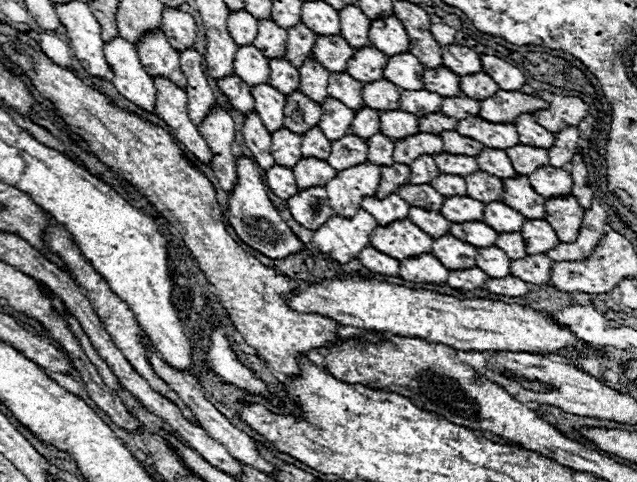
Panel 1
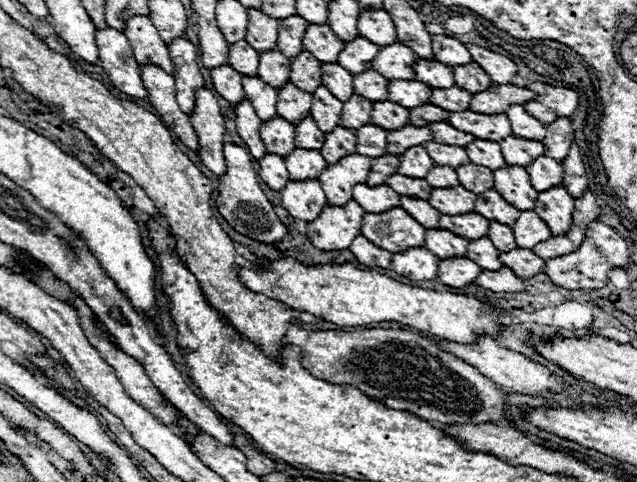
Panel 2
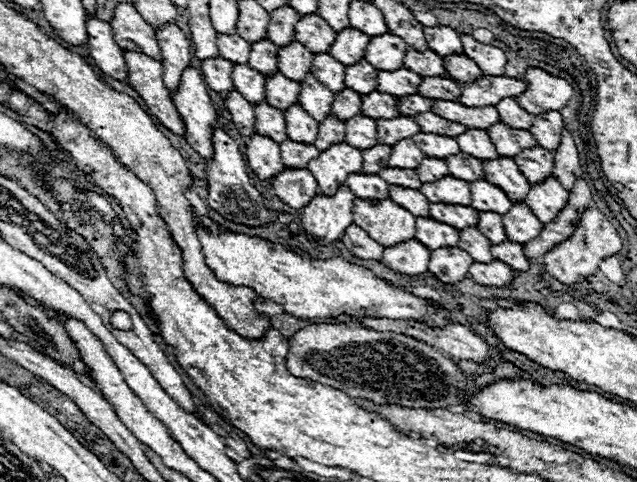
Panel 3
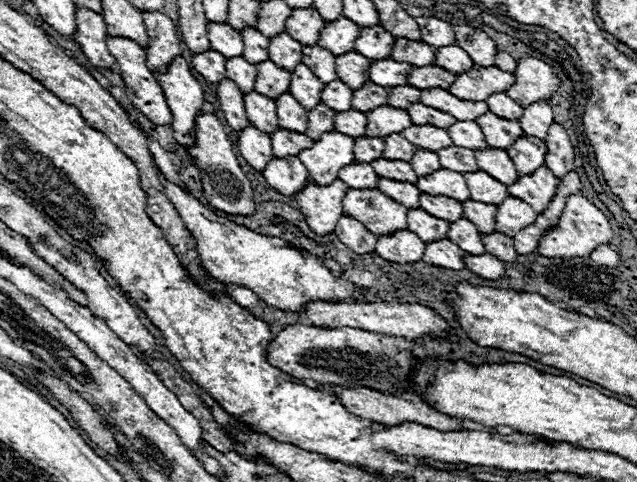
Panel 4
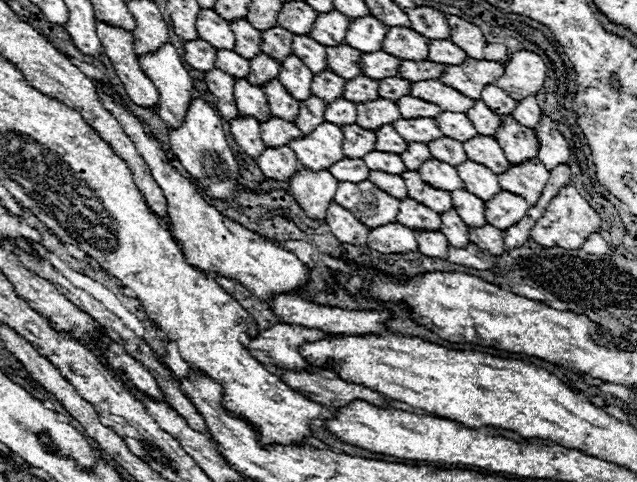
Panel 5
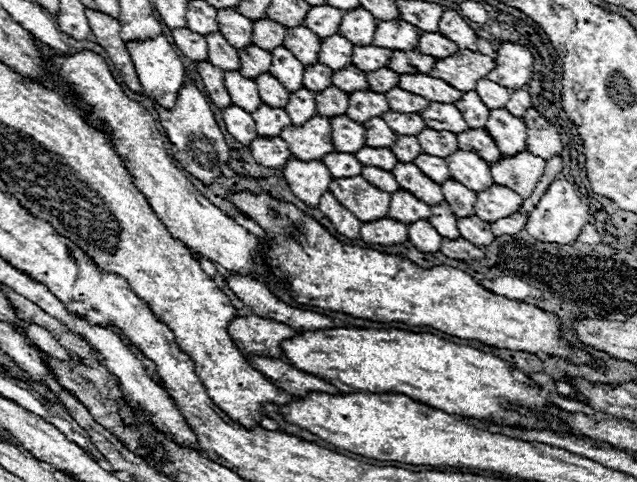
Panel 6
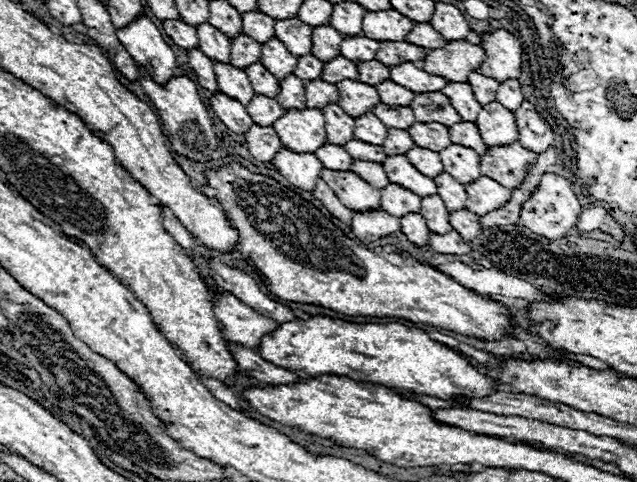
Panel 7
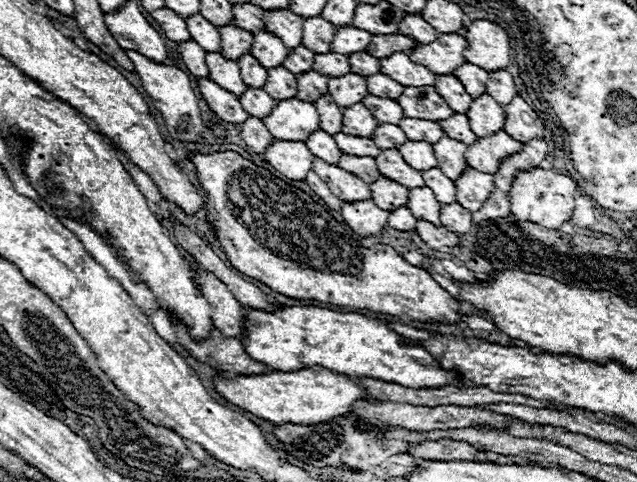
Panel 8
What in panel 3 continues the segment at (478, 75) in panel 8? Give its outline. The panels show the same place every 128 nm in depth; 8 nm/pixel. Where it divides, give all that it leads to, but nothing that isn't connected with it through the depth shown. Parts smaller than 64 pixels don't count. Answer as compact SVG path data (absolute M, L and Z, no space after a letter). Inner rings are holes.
M504 98L494 108L498 110L500 120L504 124L508 124L510 128L526 128L528 130L532 126L532 118L534 116L530 112L526 112L524 108L520 108L514 98Z

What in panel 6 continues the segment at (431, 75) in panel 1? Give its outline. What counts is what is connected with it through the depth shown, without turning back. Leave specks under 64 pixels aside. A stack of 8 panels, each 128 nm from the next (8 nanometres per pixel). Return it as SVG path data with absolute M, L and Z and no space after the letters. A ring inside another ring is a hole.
M402 18L378 20L374 30L374 44L388 50L414 50L420 30Z

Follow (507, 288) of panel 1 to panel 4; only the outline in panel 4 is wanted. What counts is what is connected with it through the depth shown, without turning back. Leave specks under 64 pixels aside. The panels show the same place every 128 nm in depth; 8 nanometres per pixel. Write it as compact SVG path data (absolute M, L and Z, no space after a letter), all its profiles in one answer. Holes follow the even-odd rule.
M488 252L482 254L482 256L476 256L476 254L466 254L464 256L464 266L468 270L472 270L474 274L482 276L482 278L488 278L488 280L496 280L504 274L504 262L490 256Z

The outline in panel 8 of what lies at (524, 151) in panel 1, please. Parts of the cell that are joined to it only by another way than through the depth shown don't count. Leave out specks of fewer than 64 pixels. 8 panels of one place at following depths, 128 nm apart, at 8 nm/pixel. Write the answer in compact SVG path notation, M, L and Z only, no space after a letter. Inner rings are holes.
M438 74L434 88L454 112L466 112L470 108L472 96L466 92L466 88L460 84L460 80L456 76Z

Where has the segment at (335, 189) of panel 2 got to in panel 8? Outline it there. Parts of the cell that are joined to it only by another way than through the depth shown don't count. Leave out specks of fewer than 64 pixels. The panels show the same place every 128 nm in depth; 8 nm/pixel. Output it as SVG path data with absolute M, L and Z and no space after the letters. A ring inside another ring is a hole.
M298 98L276 100L276 106L272 108L272 112L262 120L276 140L304 142L310 132L320 128L320 120L314 104Z

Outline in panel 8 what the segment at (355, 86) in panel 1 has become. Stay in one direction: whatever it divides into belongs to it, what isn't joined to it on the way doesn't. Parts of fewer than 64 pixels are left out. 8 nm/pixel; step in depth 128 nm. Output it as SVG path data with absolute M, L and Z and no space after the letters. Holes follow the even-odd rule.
M290 8L286 10L264 10L264 26L274 36L284 40L286 48L296 48L302 44L302 18Z

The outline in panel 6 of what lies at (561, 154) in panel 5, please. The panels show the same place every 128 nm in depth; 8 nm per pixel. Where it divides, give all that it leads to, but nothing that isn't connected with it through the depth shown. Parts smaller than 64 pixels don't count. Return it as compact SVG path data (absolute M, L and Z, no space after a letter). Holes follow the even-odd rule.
M528 108L526 114L522 116L526 128L528 128L528 138L526 138L526 150L548 160L556 154L560 154L562 150L562 142L560 142L560 134L556 132L554 126L548 128L536 128L534 120L542 118L542 114L534 108Z

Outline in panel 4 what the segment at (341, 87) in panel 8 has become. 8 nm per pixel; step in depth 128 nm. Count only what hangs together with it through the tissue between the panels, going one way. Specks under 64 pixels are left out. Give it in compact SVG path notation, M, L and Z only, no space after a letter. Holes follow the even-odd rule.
M388 104L366 112L366 136L384 138L388 132L402 132L408 128L408 124L412 124L412 120L408 120L408 114Z

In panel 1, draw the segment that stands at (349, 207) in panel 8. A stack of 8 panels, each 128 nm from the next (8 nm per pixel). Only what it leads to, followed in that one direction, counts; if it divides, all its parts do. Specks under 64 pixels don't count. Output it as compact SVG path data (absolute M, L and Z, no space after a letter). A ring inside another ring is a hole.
M420 254L414 258L400 260L398 274L408 282L428 282L428 284L446 284L448 268L436 260L432 254Z

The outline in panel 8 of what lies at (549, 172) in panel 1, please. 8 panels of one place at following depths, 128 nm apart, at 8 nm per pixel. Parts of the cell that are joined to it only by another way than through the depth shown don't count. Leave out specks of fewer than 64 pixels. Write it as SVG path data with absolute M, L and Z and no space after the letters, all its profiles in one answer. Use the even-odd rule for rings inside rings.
M488 94L472 98L466 116L472 132L476 132L478 138L486 134L494 134L504 128L504 108Z

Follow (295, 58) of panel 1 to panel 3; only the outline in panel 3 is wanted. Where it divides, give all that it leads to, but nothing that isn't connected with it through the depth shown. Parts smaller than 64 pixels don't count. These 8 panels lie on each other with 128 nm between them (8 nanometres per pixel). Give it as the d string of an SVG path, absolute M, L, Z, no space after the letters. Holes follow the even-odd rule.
M286 4L282 8L276 8L270 12L270 24L268 24L268 40L272 40L276 46L288 44L288 40L294 40L294 24L300 16Z

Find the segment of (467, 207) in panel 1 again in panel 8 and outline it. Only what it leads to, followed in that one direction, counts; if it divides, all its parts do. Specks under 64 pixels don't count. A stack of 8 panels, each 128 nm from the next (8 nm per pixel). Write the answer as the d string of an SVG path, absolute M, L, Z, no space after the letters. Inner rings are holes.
M406 140L398 152L404 156L404 160L408 160L408 164L412 164L412 168L434 168L436 166L436 158L434 158L434 150L428 142L414 142L414 140Z

